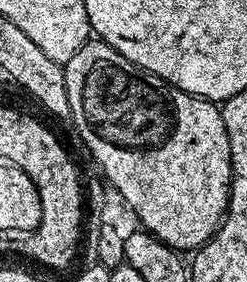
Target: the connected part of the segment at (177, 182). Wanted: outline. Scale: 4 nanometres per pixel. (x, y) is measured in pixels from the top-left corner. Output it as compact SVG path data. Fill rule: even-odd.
M88 40L64 63L72 125L90 149L101 177L130 205L141 225L154 237L179 252L193 252L218 231L230 203L230 144L221 109L206 98L197 98L169 86L160 76L132 64L116 48L101 40Z

